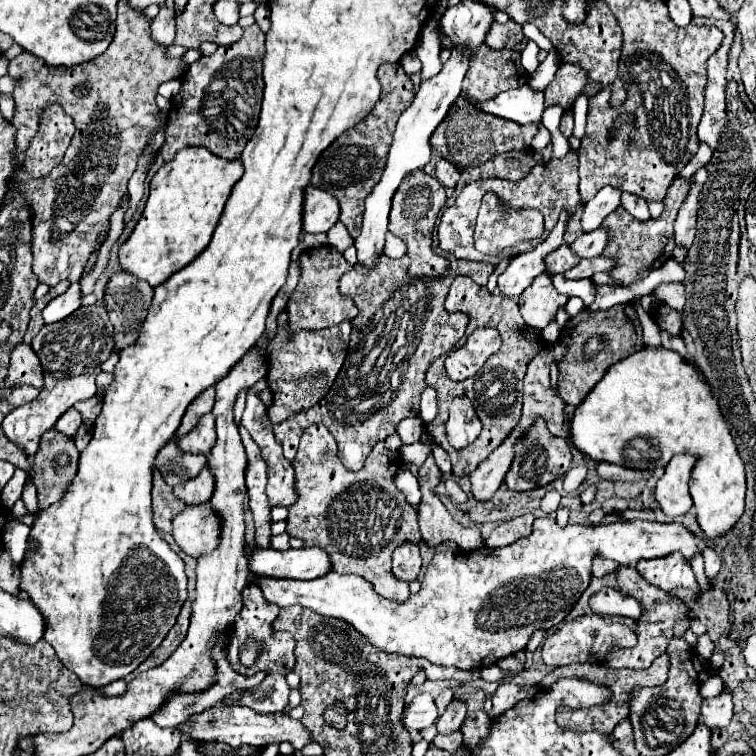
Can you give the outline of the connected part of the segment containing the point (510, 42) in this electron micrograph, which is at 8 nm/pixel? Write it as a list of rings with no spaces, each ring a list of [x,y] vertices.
[[[507,21],[505,25],[501,23],[493,23],[489,27],[489,33],[485,35],[485,43],[493,49],[503,49],[503,47],[511,47],[511,49],[521,49],[525,45],[525,37],[523,37],[523,29],[521,25]]]

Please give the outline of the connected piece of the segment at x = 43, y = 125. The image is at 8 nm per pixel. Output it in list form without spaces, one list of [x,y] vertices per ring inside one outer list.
[[[47,105],[41,113],[39,131],[27,149],[25,171],[35,177],[47,175],[63,159],[73,133],[75,125],[61,105]]]

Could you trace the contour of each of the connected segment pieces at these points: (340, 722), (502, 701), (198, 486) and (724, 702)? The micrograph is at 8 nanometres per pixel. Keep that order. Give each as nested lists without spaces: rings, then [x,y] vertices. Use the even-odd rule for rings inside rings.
[[[333,705],[333,707],[329,707],[327,711],[325,711],[325,719],[335,727],[339,727],[339,729],[343,729],[345,727],[345,709],[341,707],[341,705]]]
[[[503,683],[493,695],[493,709],[489,711],[489,717],[495,719],[507,709],[511,709],[515,703],[519,703],[525,697],[533,697],[537,693],[537,687],[527,685],[515,685],[515,683]]]
[[[205,465],[205,469],[197,477],[193,477],[181,485],[175,485],[173,493],[179,499],[183,499],[187,505],[201,505],[211,499],[213,489],[215,489],[215,477],[213,477],[209,465]]]
[[[727,689],[715,699],[705,699],[701,705],[701,721],[711,731],[727,727],[731,723],[731,717],[733,717],[733,701]]]

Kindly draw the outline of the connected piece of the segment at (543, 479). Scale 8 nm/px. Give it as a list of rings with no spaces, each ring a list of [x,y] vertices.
[[[541,419],[535,423],[535,427],[529,429],[529,433],[517,443],[515,449],[517,449],[517,453],[515,453],[513,465],[505,477],[505,483],[511,491],[531,491],[531,489],[549,485],[555,479],[561,479],[567,473],[569,463],[573,459],[573,455],[569,453],[567,441],[563,441],[563,445],[561,445],[561,439],[553,437],[547,431],[545,421],[541,421]]]

